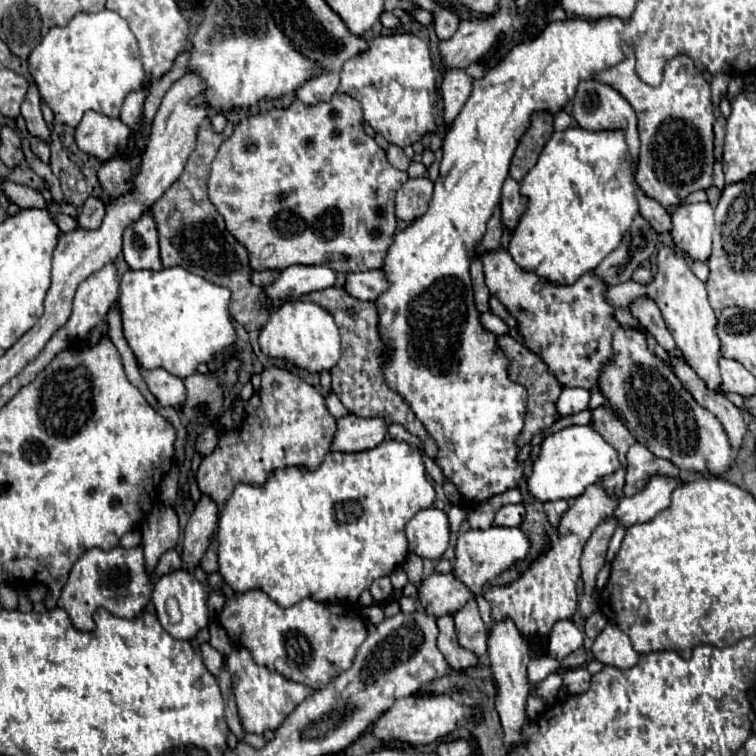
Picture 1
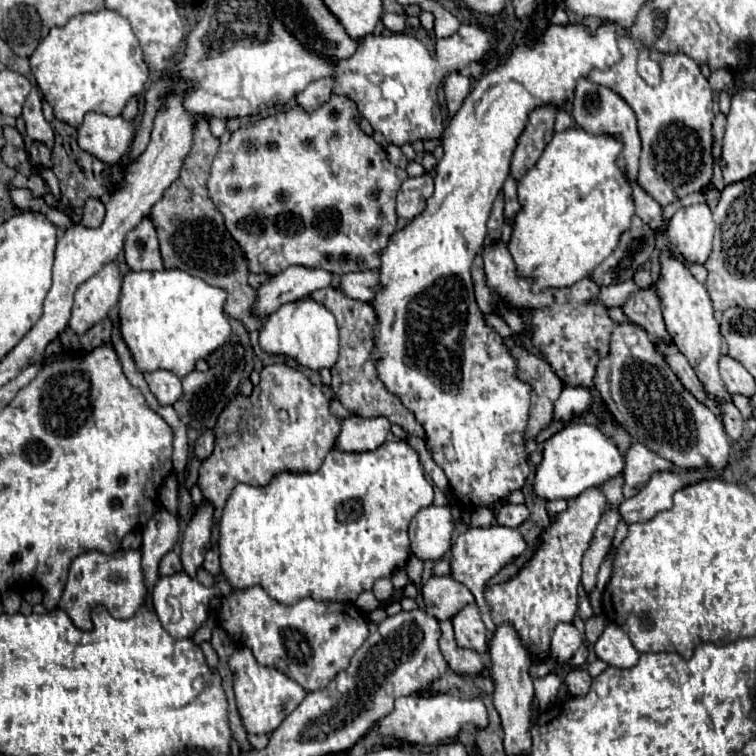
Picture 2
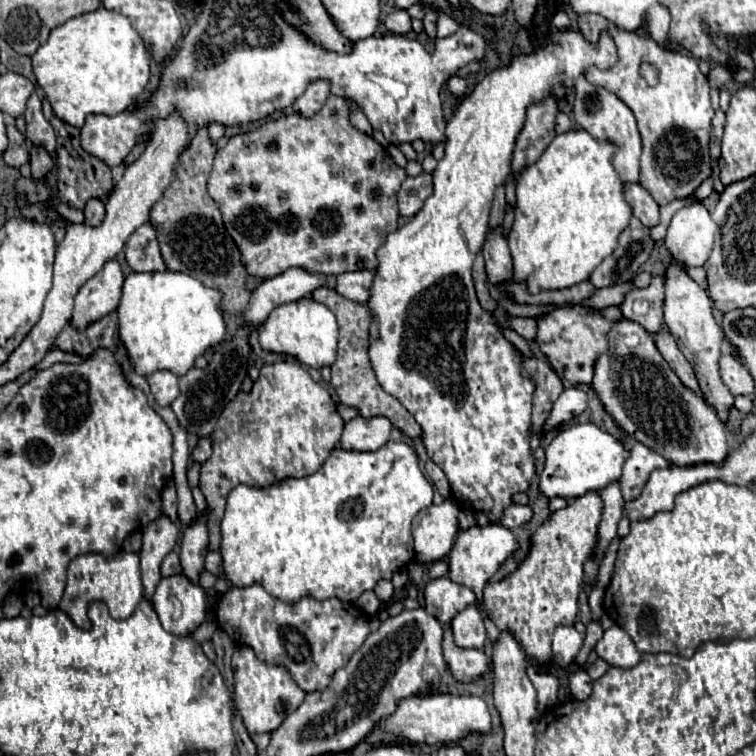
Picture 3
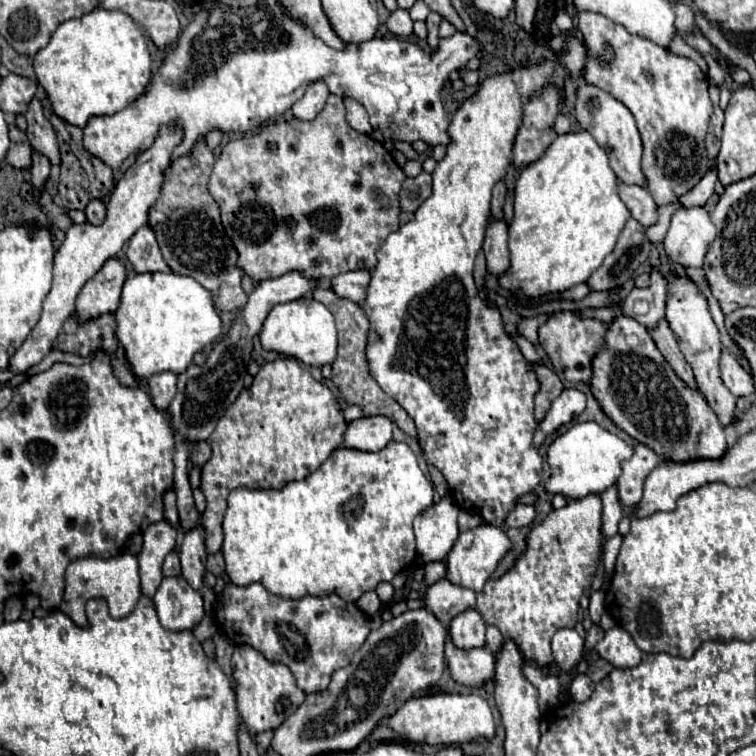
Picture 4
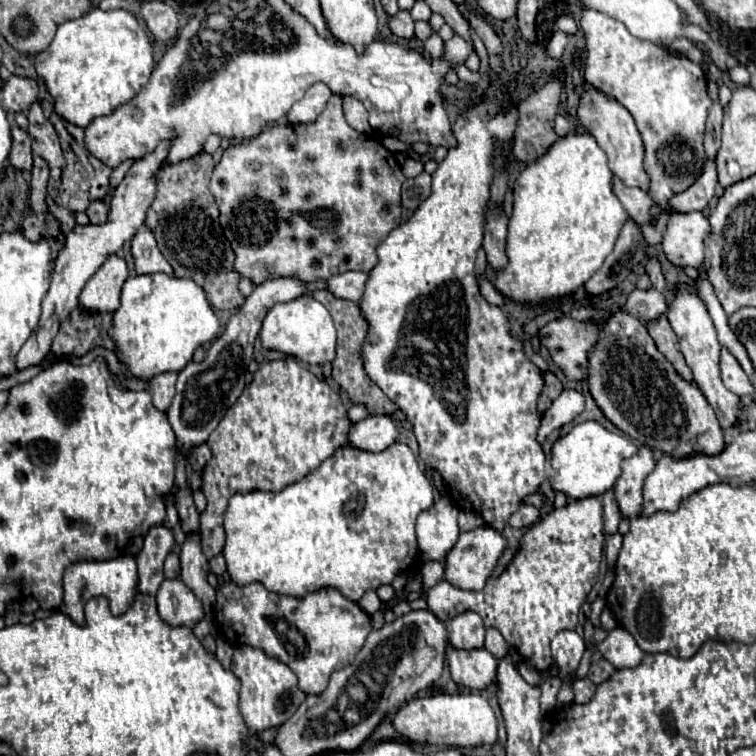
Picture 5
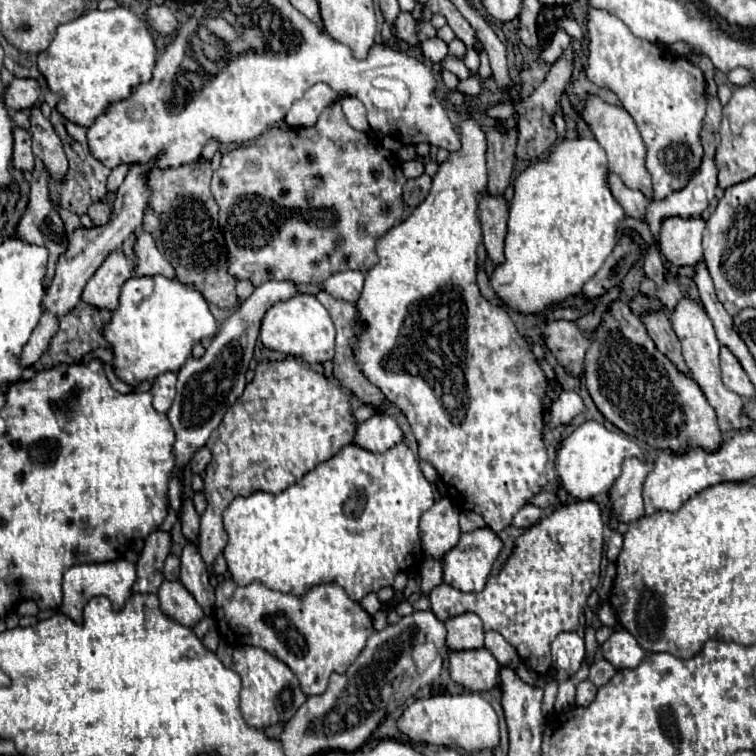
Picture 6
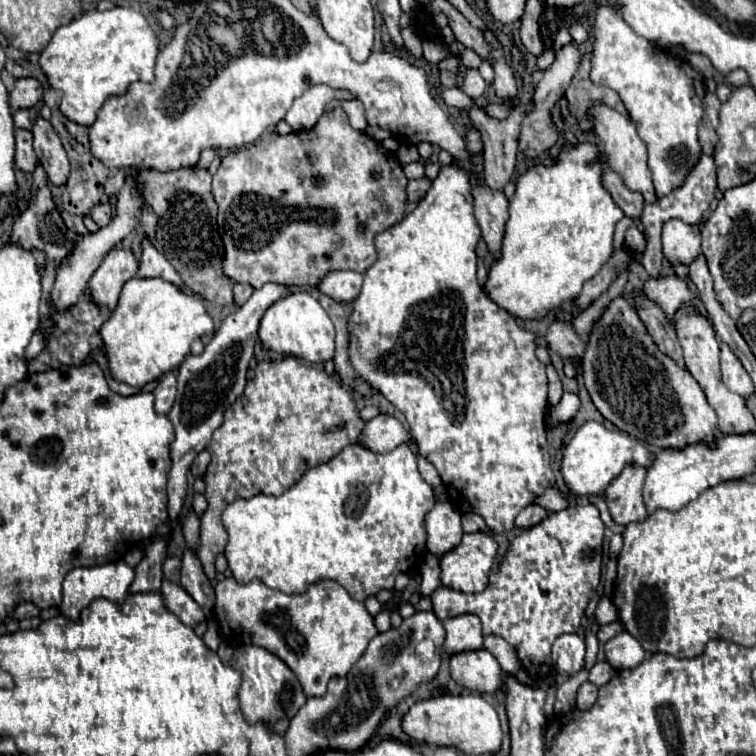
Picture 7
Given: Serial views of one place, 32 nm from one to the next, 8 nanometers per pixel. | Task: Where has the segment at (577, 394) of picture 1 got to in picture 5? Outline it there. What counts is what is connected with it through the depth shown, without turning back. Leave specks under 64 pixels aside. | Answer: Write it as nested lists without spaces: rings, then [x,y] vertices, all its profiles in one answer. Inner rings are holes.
[[[564,390],[548,408],[548,412],[542,416],[542,424],[538,428],[538,442],[544,442],[544,438],[562,428],[564,424],[572,422],[580,412],[584,410],[584,396],[576,390]]]

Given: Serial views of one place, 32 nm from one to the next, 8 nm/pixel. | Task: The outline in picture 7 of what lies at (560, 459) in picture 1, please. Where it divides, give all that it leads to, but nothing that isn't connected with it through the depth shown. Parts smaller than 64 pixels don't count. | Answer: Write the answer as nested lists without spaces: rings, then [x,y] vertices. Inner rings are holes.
[[[586,422],[564,444],[560,472],[562,472],[562,478],[568,486],[568,490],[574,496],[578,496],[578,498],[602,496],[604,490],[608,488],[608,484],[624,470],[624,464],[628,464],[628,462],[634,462],[640,466],[650,466],[652,454],[642,442],[638,442],[636,438],[632,438],[628,434],[608,430],[600,422]]]

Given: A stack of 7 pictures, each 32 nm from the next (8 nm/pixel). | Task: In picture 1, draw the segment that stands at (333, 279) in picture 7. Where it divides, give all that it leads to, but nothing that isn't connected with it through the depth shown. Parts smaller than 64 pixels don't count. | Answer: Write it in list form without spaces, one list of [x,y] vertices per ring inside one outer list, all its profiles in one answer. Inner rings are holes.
[[[364,270],[348,274],[344,288],[348,294],[360,298],[360,300],[376,300],[382,292],[388,290],[388,280],[384,276],[384,270]]]

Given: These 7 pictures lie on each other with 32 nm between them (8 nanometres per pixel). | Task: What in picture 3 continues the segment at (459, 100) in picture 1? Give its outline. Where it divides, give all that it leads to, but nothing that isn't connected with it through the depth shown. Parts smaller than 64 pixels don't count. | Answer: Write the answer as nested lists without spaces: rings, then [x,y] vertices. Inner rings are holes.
[[[450,76],[448,82],[448,92],[452,98],[462,98],[466,94],[466,88],[468,88],[468,82],[462,78],[462,76]]]

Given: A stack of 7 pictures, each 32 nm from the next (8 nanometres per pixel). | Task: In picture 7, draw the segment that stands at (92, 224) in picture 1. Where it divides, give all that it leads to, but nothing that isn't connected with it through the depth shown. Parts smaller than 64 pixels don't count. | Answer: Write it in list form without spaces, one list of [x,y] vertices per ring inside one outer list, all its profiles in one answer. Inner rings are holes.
[[[104,200],[100,204],[96,204],[92,210],[90,210],[90,218],[98,224],[98,226],[106,226],[112,218],[112,206]]]

